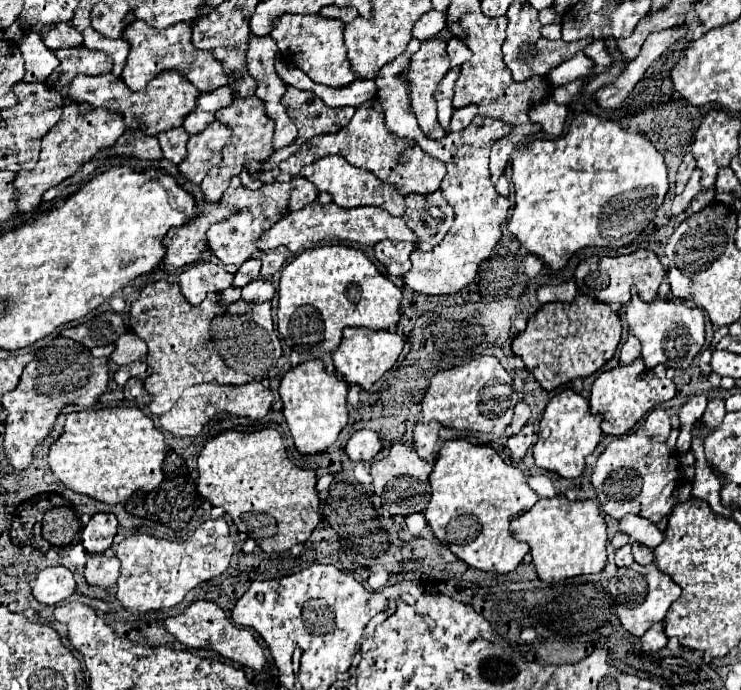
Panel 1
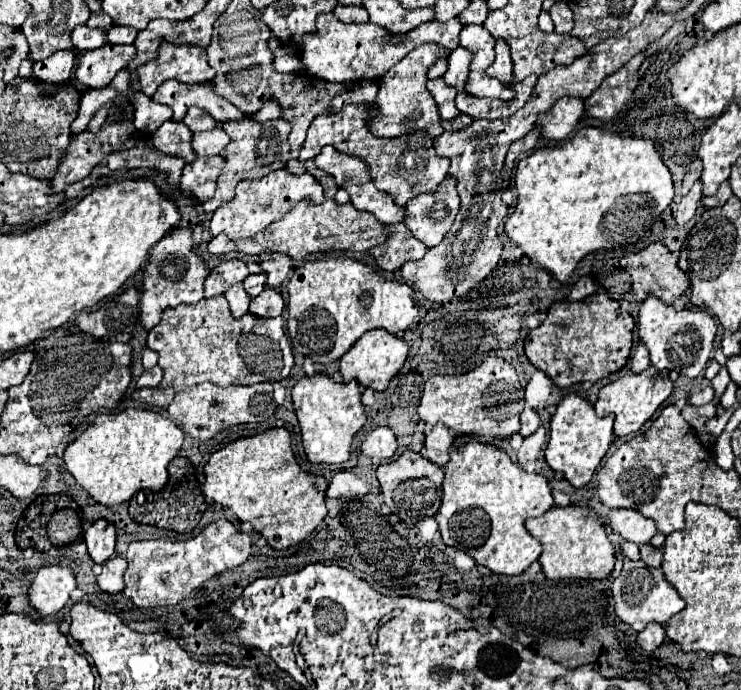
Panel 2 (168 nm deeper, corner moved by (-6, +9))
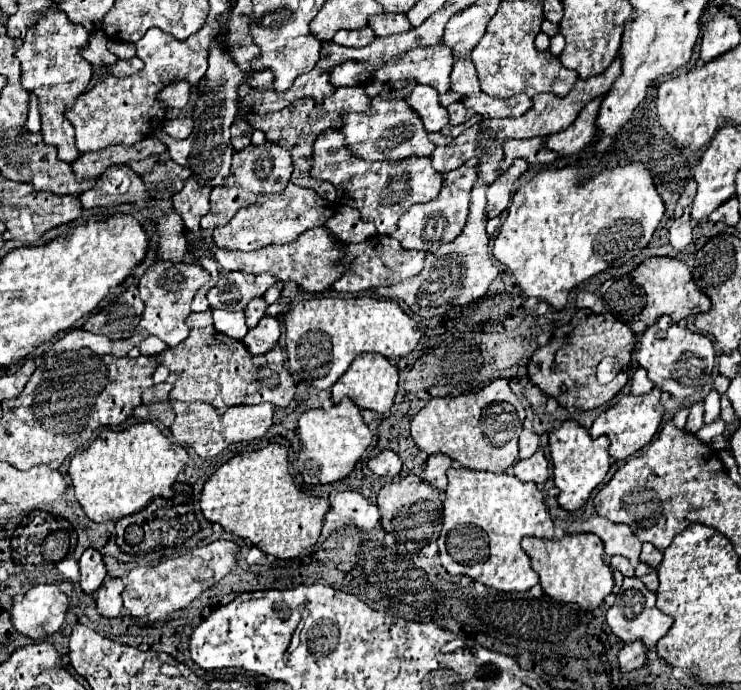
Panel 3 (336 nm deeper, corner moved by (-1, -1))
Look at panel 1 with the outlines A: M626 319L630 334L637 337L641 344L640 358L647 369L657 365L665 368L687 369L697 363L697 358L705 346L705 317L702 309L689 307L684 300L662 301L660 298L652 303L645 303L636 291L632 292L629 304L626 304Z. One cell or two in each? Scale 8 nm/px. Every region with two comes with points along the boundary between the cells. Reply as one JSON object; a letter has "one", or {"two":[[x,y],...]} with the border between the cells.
{"A":"one"}

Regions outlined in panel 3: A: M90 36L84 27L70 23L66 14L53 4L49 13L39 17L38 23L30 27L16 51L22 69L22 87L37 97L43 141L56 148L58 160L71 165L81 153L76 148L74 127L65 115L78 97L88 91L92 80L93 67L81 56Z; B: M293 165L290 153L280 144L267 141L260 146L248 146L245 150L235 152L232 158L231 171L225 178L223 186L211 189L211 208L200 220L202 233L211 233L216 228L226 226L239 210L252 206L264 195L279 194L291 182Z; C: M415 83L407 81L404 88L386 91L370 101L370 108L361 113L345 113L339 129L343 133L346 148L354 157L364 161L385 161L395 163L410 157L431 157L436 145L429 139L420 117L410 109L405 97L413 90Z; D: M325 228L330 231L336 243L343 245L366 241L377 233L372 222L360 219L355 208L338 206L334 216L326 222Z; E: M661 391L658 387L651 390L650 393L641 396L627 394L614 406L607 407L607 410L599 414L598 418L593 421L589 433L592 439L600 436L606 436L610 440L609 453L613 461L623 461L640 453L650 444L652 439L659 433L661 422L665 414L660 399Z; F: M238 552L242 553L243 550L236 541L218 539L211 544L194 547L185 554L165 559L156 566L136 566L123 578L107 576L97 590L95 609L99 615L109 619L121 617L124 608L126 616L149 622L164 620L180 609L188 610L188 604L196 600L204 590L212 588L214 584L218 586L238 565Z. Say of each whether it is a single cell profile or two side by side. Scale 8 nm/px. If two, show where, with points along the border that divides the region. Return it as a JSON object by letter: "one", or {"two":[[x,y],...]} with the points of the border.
{"A":"one","B":"one","C":"one","D":"one","E":"one","F":{"two":[[123,578],[124,589],[121,594],[123,607]]}}

